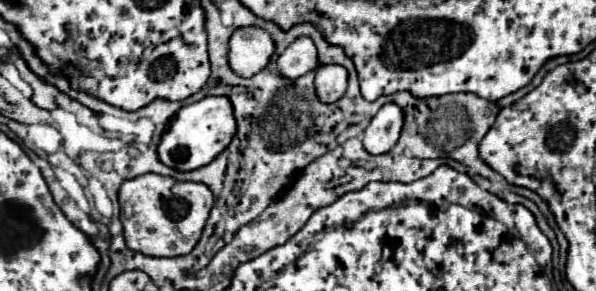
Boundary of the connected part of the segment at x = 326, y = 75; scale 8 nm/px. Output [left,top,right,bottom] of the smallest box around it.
[316,64,348,102]

